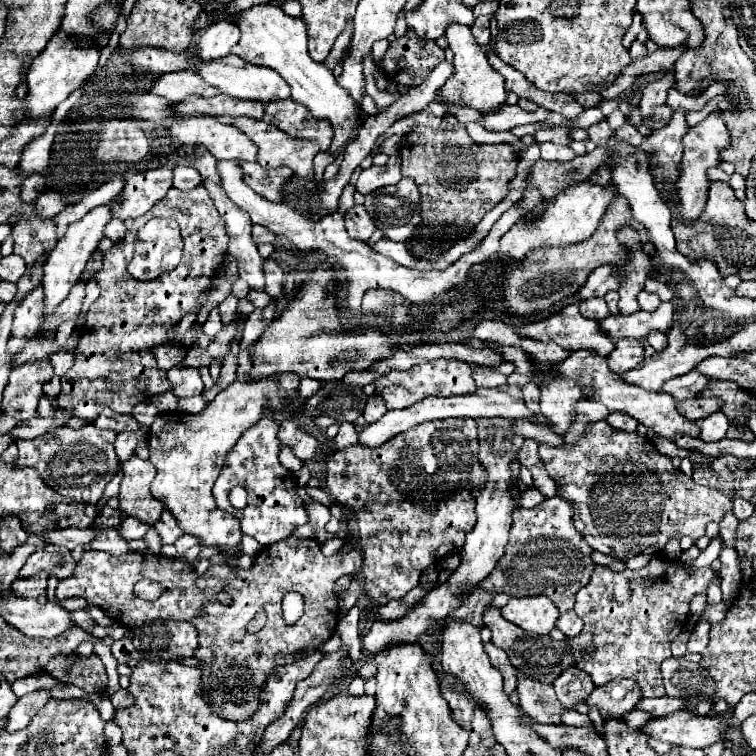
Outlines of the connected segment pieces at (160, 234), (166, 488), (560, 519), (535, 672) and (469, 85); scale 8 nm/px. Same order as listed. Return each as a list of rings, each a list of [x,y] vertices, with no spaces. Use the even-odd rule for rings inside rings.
[[[152,218],[138,231],[137,237],[134,258],[128,264],[128,272],[134,278],[158,278],[178,266],[182,258],[183,238],[176,221]]]
[[[296,374],[272,376],[272,378],[262,378],[256,382],[238,382],[236,380],[228,388],[218,392],[216,398],[212,402],[208,402],[200,414],[176,414],[176,412],[158,414],[156,420],[152,422],[152,426],[148,430],[148,446],[150,446],[150,458],[148,460],[156,466],[158,472],[156,472],[154,482],[150,484],[150,492],[156,500],[164,502],[164,506],[174,514],[174,518],[184,528],[184,532],[198,536],[204,546],[216,546],[222,550],[222,554],[232,556],[232,558],[236,558],[240,554],[240,548],[238,548],[240,538],[242,538],[240,522],[236,520],[236,516],[232,516],[232,514],[228,514],[216,506],[212,486],[214,486],[214,482],[222,470],[226,452],[242,436],[244,428],[250,428],[252,424],[256,424],[256,420],[262,416],[264,406],[276,410],[288,398],[296,396],[298,380],[300,380],[300,376],[296,376]]]
[[[554,496],[540,502],[534,508],[516,508],[512,518],[510,540],[506,554],[498,560],[494,572],[480,584],[482,588],[506,592],[510,596],[534,596],[546,594],[560,610],[560,620],[556,628],[568,638],[578,636],[582,630],[582,620],[574,612],[574,596],[590,580],[594,562],[590,560],[592,548],[584,542],[572,524],[572,504]]]
[[[492,604],[486,606],[484,610],[484,626],[488,626],[492,630],[492,642],[502,648],[508,658],[510,658],[510,664],[518,670],[522,670],[524,674],[532,676],[532,678],[538,678],[538,680],[544,680],[544,682],[554,682],[554,678],[568,666],[574,664],[574,658],[570,656],[570,646],[564,642],[552,642],[550,636],[538,636],[538,638],[530,638],[522,628],[518,628],[516,624],[510,624],[508,620],[502,618],[500,614],[500,608],[494,608]]]
[[[448,24],[446,28],[446,40],[450,44],[450,50],[454,52],[454,74],[446,80],[446,84],[438,90],[438,98],[442,104],[460,104],[460,106],[470,106],[476,110],[488,110],[488,108],[498,108],[498,104],[504,104],[506,100],[506,90],[504,90],[504,80],[494,72],[494,68],[488,64],[484,50],[478,46],[474,40],[472,32],[468,26],[462,24]]]

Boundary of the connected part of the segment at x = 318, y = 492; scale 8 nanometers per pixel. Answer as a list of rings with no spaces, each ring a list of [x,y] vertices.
[[[307,486],[306,491],[313,500],[316,500],[324,505],[334,501],[334,499],[331,497],[331,494],[329,492],[327,493],[325,490],[323,491],[320,487],[316,488]]]

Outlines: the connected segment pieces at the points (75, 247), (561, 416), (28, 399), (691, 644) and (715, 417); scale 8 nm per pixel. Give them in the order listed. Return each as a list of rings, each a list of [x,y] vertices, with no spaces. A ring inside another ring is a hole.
[[[96,206],[90,212],[84,214],[84,218],[80,218],[78,222],[74,222],[66,236],[56,244],[54,252],[48,256],[48,260],[44,262],[44,288],[46,288],[46,298],[44,298],[44,312],[42,312],[42,322],[48,320],[54,312],[54,308],[58,304],[62,304],[62,300],[68,296],[70,288],[74,286],[74,280],[78,280],[78,276],[82,276],[86,262],[90,260],[90,256],[94,254],[100,238],[104,238],[104,224],[110,220],[110,208],[104,206]]]
[[[550,380],[550,384],[540,390],[540,414],[544,414],[550,420],[552,430],[562,436],[574,424],[574,408],[582,394],[574,384],[570,384],[570,380]]]
[[[48,358],[30,360],[30,364],[22,364],[22,368],[12,370],[10,380],[4,388],[2,414],[16,420],[32,418],[38,408],[38,400],[44,394],[42,384],[48,382],[52,376],[54,370]]]
[[[700,622],[696,626],[696,630],[690,634],[690,640],[688,640],[688,652],[698,652],[698,654],[704,652],[704,648],[708,646],[708,630],[710,626],[706,622]]]
[[[714,412],[710,414],[708,418],[702,418],[700,420],[700,438],[704,442],[716,442],[716,440],[722,440],[726,430],[728,430],[728,420],[722,412]]]

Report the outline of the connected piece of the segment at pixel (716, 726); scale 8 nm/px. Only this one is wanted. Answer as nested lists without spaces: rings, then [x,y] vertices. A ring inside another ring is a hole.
[[[678,710],[668,716],[648,720],[640,732],[648,738],[670,744],[706,748],[714,740],[726,736],[726,722],[718,716],[698,716],[694,710]]]

